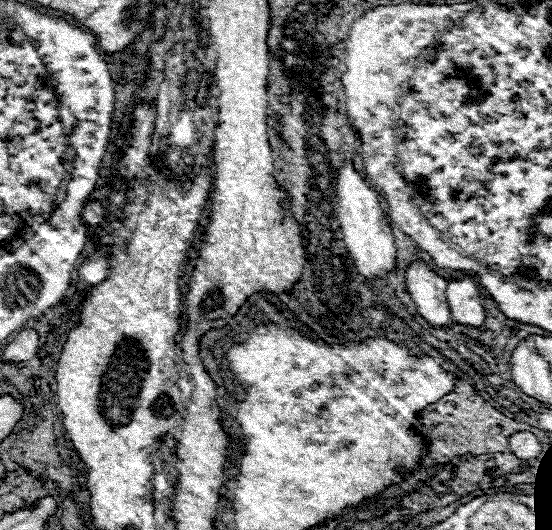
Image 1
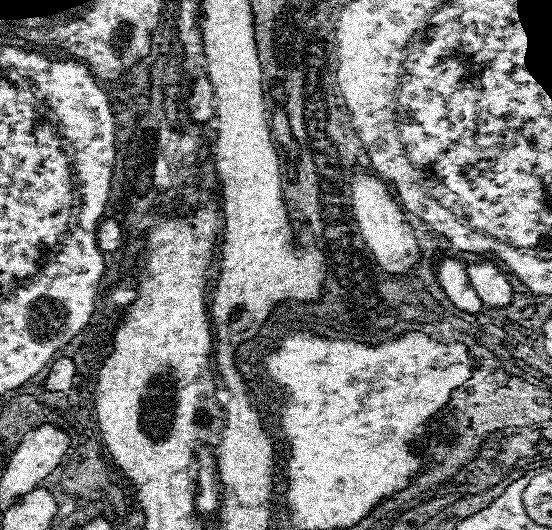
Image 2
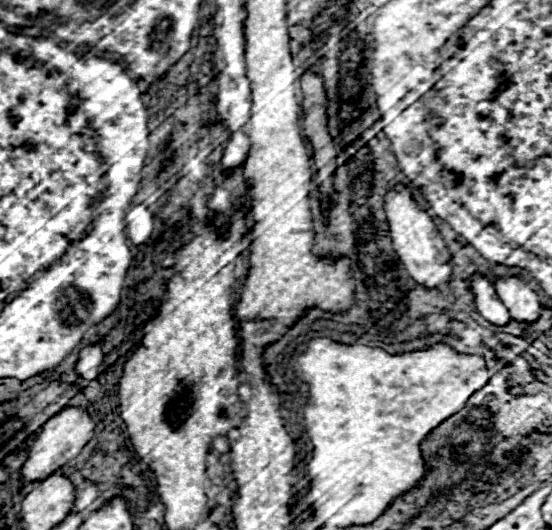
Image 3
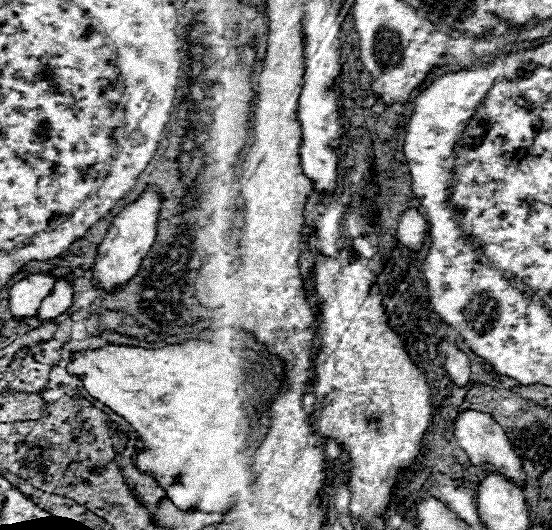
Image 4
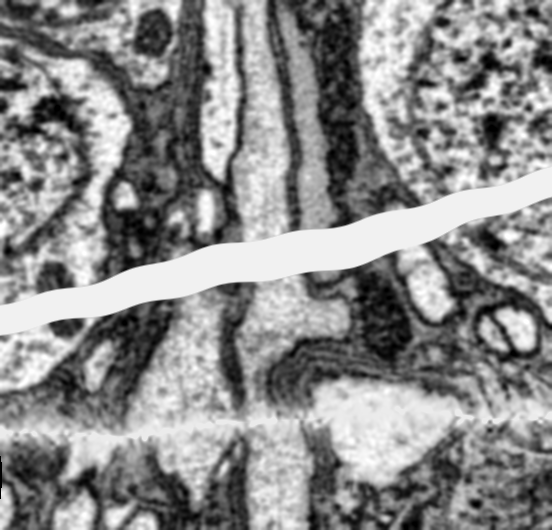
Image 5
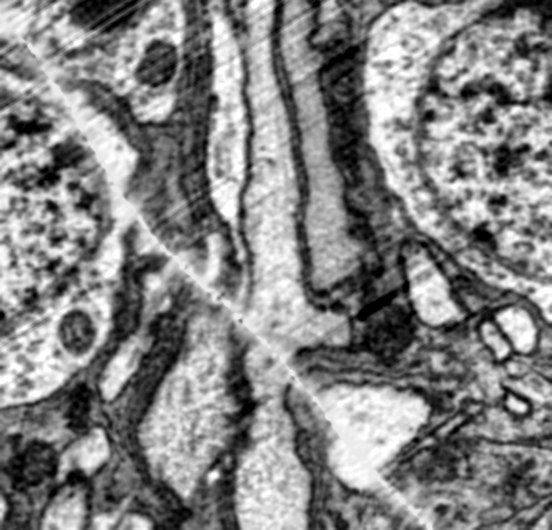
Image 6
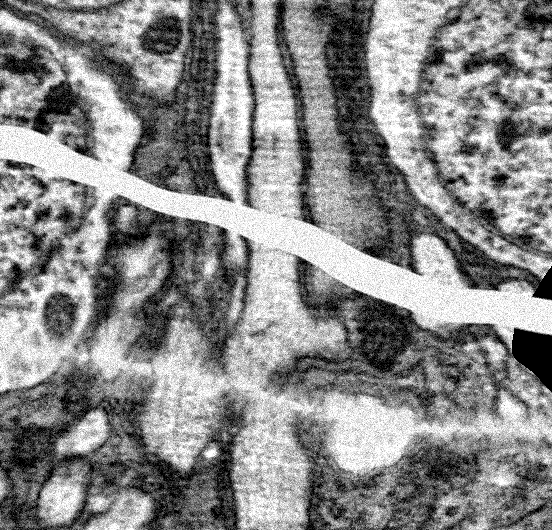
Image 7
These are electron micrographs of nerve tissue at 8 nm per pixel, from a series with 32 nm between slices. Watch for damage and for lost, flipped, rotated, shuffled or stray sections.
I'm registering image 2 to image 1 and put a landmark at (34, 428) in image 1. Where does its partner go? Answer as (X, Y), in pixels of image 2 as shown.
(77, 459)

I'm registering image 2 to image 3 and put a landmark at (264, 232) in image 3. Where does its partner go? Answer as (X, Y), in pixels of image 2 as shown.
(236, 234)

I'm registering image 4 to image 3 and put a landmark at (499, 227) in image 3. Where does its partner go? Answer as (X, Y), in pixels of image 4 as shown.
(51, 217)

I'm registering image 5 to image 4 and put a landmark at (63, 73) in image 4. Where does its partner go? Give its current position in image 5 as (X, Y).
(470, 64)

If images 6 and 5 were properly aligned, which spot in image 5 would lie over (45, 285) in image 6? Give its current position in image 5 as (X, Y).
(23, 232)

